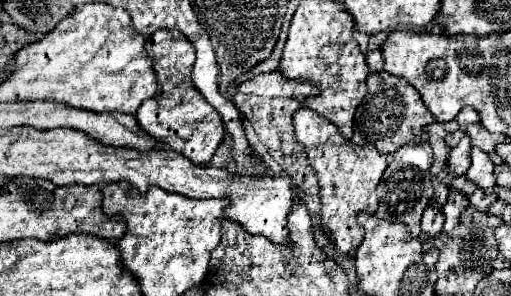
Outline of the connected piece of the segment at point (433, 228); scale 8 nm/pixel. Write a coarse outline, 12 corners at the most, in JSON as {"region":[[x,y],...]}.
{"region":[[435,205],[425,209],[421,229],[437,237],[443,229],[443,213]]}

